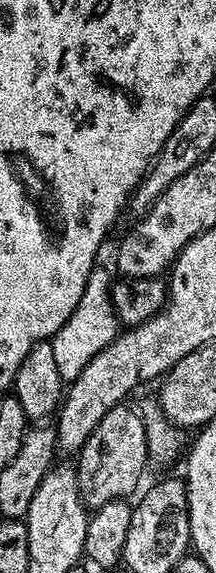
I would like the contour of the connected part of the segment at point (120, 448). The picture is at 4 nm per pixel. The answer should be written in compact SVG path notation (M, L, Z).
M130 404L112 408L112 412L96 424L96 432L88 436L81 454L76 458L78 491L82 493L82 501L87 507L97 508L109 502L129 499L129 494L137 488L142 478L142 469L148 466L149 457L143 415L139 411L137 414Z

